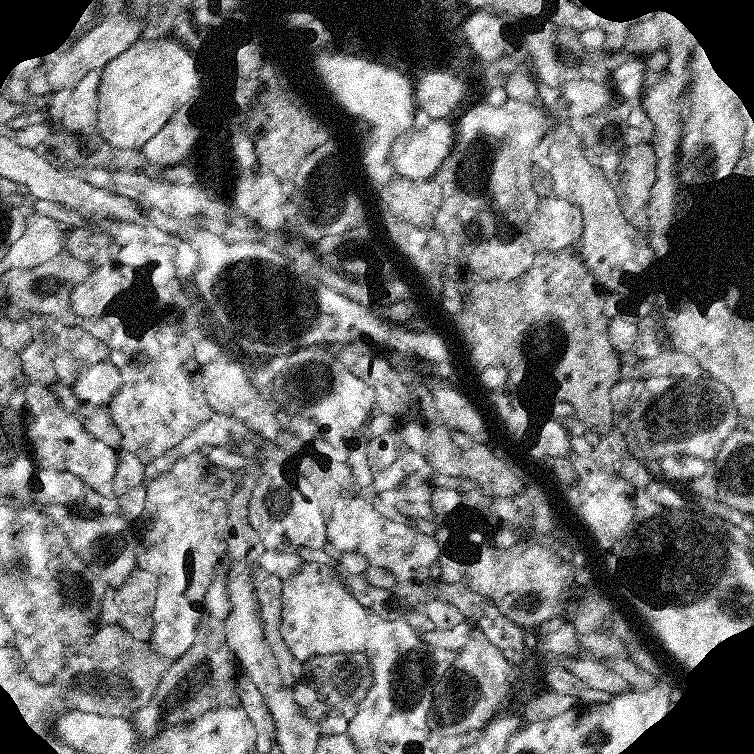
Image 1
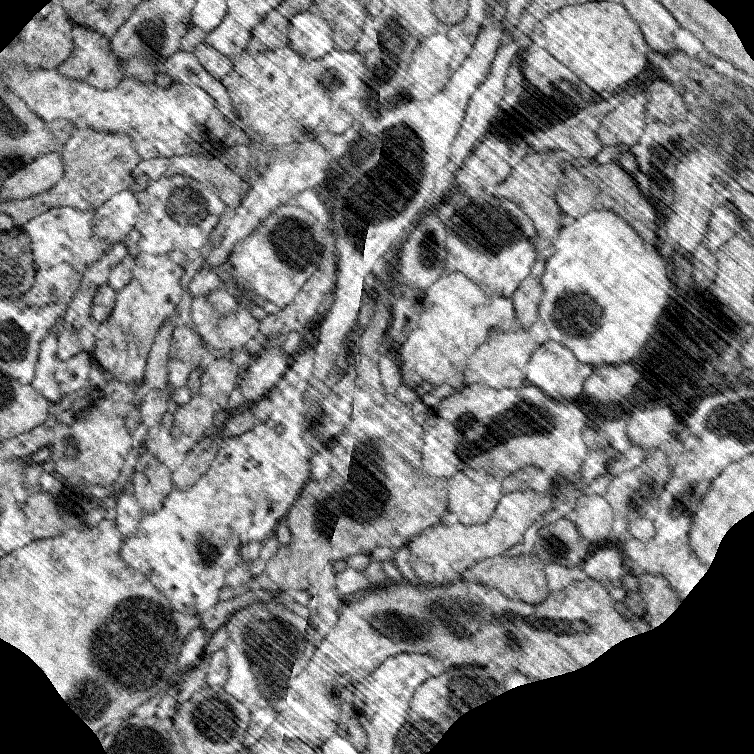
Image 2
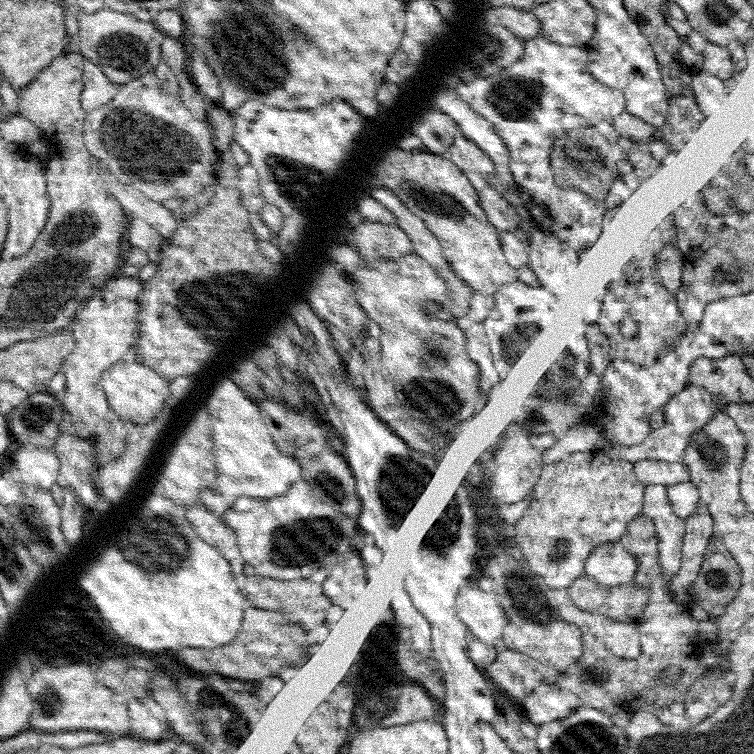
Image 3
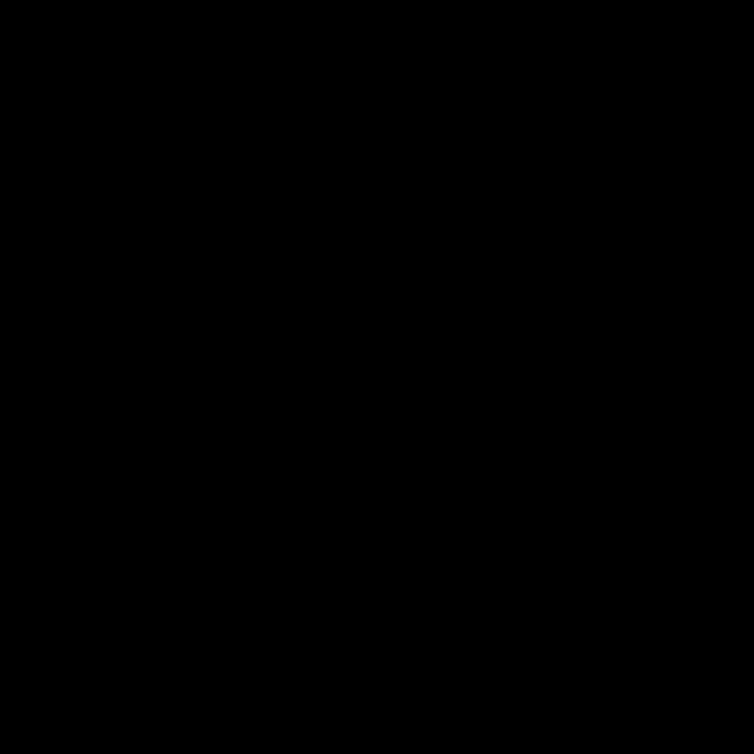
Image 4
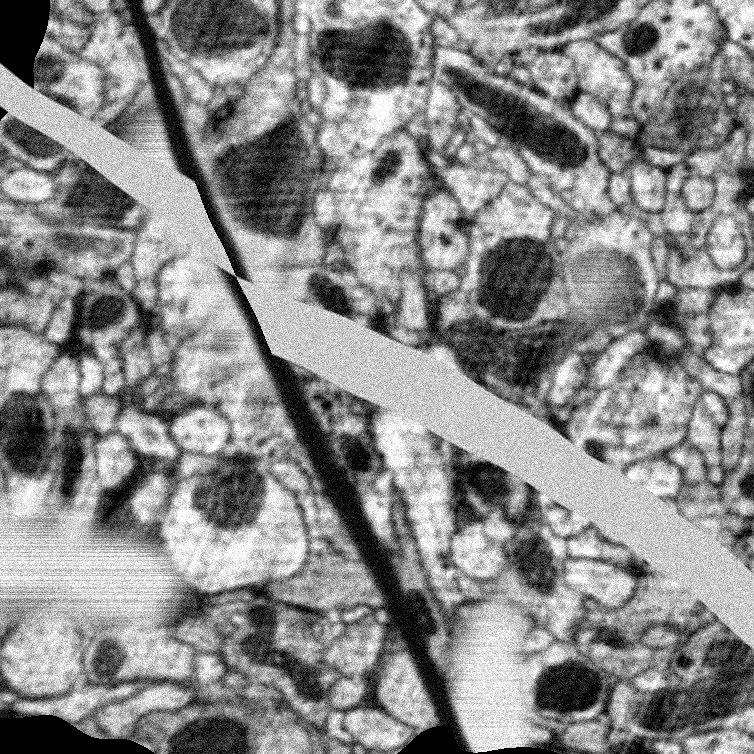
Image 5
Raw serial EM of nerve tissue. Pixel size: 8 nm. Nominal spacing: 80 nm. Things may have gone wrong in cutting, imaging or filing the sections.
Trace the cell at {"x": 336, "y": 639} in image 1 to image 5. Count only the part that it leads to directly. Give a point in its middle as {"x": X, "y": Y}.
{"x": 677, "y": 32}

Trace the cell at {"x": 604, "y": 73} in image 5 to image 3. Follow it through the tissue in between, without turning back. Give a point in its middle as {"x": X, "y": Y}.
{"x": 482, "y": 133}

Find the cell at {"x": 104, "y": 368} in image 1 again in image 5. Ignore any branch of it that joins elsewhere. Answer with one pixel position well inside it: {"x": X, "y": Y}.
{"x": 657, "y": 478}

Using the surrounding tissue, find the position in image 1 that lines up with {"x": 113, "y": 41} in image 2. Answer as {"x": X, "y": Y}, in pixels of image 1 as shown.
{"x": 106, "y": 579}

